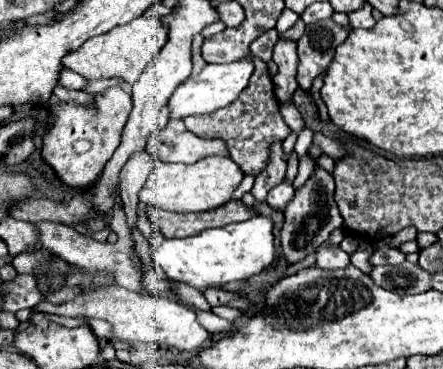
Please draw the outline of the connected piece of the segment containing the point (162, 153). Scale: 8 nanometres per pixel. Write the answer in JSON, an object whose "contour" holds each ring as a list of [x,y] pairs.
{"contour":[[[170,120],[162,130],[150,134],[146,152],[154,158],[154,166],[158,166],[164,163],[192,164],[212,154],[226,156],[228,150],[220,140],[196,138],[184,128],[182,120]]]}

